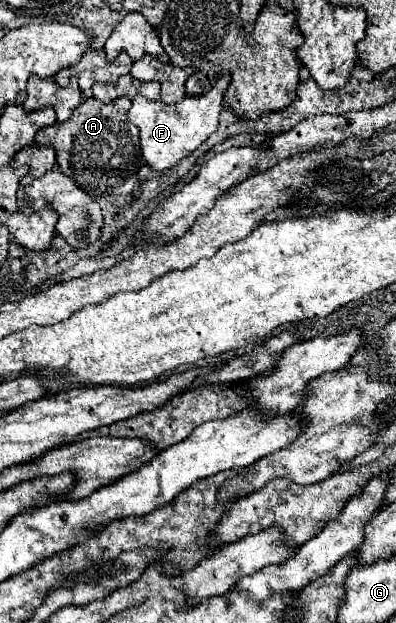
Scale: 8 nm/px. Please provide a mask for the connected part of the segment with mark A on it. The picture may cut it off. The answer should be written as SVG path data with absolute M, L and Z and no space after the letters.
M129 97L103 105L97 99L85 99L61 125L41 129L35 145L49 145L57 153L59 171L73 177L77 185L89 195L117 195L129 193L137 181L137 173L145 160L142 157L139 131L129 123L127 111L131 109Z

